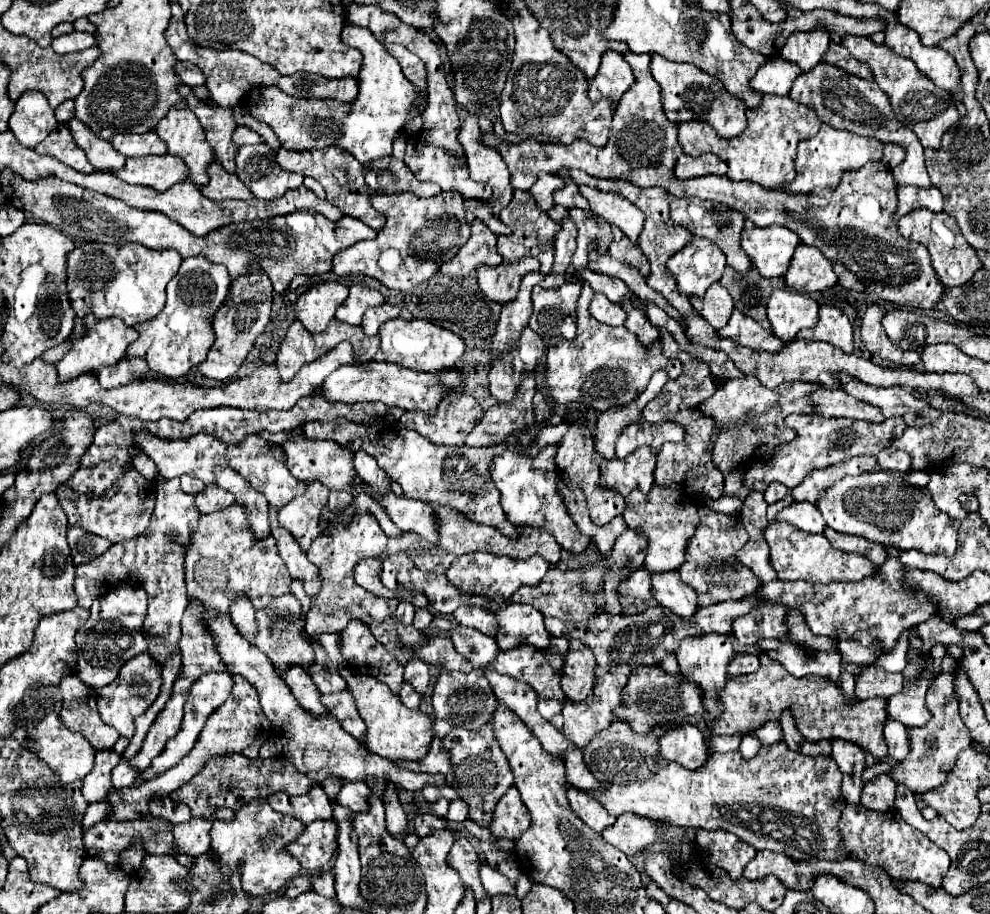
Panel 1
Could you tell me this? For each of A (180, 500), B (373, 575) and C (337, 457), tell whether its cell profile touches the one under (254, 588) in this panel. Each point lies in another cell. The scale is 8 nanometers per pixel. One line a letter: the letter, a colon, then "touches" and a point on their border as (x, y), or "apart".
A: touches (185, 556)
B: apart
C: apart

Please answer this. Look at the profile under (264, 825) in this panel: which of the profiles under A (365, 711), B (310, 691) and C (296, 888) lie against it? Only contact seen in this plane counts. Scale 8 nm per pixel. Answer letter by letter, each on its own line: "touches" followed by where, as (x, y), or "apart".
A: apart
B: apart
C: touches (288, 881)

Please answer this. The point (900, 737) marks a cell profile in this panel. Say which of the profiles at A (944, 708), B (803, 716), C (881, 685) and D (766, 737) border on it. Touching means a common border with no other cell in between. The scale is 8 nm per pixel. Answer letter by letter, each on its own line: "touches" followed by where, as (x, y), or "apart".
A: touches (909, 747)
B: touches (884, 738)
C: apart
D: apart

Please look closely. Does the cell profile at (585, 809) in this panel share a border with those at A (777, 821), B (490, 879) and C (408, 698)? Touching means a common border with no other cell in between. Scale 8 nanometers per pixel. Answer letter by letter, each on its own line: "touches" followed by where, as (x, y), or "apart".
A: touches (599, 803)
B: apart
C: apart

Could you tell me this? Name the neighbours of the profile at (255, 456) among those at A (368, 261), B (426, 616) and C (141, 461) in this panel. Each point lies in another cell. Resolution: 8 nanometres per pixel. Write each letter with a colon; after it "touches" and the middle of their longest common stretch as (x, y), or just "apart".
A: apart
B: apart
C: touches (150, 460)

